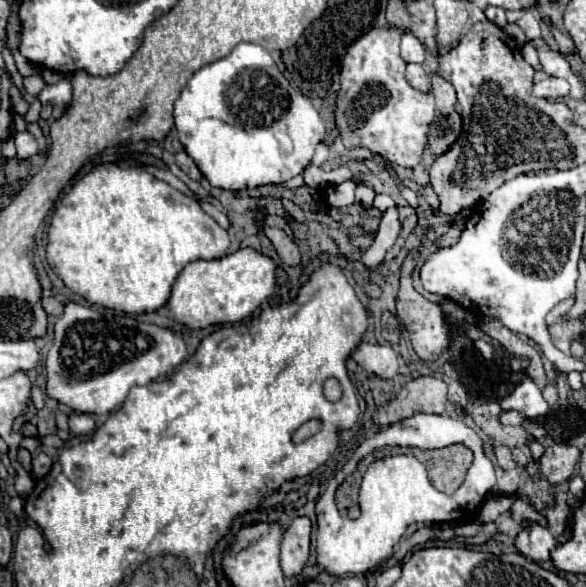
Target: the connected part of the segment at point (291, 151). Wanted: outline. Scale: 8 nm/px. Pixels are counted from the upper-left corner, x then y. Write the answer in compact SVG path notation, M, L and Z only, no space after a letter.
M239 43L231 55L195 71L175 101L173 117L187 155L213 187L225 191L279 185L293 179L311 163L315 147L325 135L325 125L309 97L297 91L277 69L269 51L255 43Z

